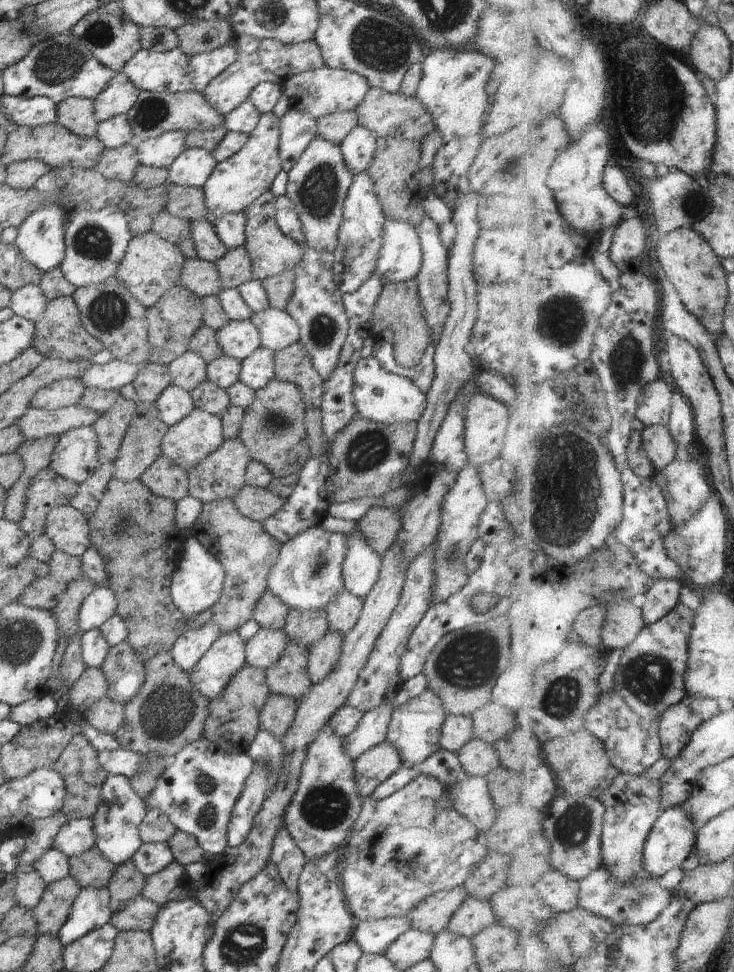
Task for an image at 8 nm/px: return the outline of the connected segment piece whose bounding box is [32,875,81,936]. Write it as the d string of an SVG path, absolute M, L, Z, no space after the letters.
M68 875L56 882L47 884L40 904L32 909L38 924L38 933L57 935L71 913L74 900L80 894L81 886Z

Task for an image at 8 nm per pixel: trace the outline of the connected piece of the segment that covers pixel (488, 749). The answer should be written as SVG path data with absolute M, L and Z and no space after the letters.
M476 737L466 742L466 744L456 752L456 756L462 768L464 768L466 774L469 776L485 777L501 764L493 745Z

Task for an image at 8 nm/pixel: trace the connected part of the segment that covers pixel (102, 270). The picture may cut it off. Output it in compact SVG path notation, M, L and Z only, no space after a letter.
M110 205L78 214L67 211L66 215L63 226L65 257L59 268L68 282L75 287L85 287L114 277L133 237L126 214L120 210L119 205Z

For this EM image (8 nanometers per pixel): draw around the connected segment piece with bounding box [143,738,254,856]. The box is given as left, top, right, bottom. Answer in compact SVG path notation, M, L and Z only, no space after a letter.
M204 738L188 743L169 762L158 778L156 788L144 798L148 809L161 810L178 831L191 834L207 856L222 854L228 847L227 826L232 808L244 790L244 782L254 768L253 760L244 753L216 748Z

